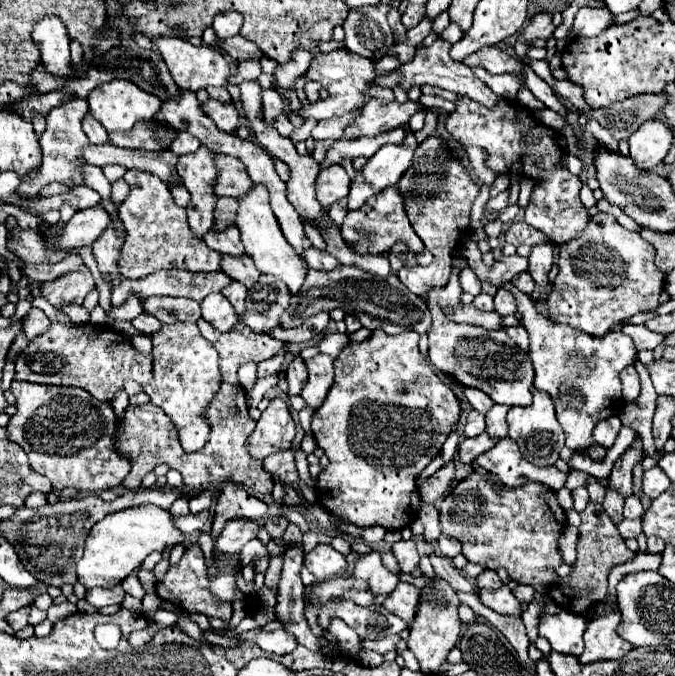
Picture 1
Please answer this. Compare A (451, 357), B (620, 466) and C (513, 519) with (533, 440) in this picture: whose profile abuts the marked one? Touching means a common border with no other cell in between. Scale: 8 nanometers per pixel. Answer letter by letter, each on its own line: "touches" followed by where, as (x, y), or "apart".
A: touches (529, 402)
B: apart
C: apart

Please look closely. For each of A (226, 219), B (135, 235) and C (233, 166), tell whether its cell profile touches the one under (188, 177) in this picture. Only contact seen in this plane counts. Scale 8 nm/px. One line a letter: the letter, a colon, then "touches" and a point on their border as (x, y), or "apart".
A: touches (213, 213)
B: touches (190, 225)
C: touches (216, 177)

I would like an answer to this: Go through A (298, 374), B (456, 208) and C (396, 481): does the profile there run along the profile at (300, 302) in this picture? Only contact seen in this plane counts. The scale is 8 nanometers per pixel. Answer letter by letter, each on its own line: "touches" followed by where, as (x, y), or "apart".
A: apart
B: touches (405, 285)
C: touches (398, 333)

